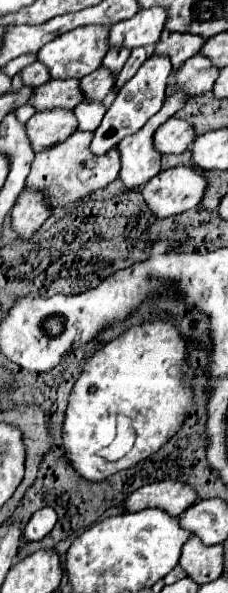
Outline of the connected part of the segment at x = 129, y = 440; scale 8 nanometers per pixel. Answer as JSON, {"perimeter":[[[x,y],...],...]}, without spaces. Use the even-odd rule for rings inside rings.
{"perimeter":[[[155,320],[155,322],[145,322],[145,324],[137,324],[137,326],[131,326],[127,332],[123,332],[119,338],[111,340],[107,346],[103,346],[101,350],[97,350],[93,354],[93,358],[87,362],[83,374],[79,376],[79,380],[75,382],[73,386],[73,392],[71,392],[71,398],[69,398],[69,406],[67,406],[67,416],[65,416],[65,424],[63,424],[63,444],[65,444],[65,452],[67,452],[67,458],[69,462],[79,470],[81,476],[85,476],[87,480],[91,482],[101,482],[109,476],[113,476],[115,472],[119,470],[125,470],[125,468],[131,468],[135,466],[137,462],[145,460],[147,456],[155,454],[181,426],[185,414],[189,412],[189,404],[191,404],[191,398],[193,398],[193,390],[191,390],[191,382],[189,380],[183,380],[181,374],[183,374],[183,368],[187,364],[187,356],[185,356],[185,342],[177,330],[177,326],[173,326],[171,322],[163,322],[163,320]]]}

